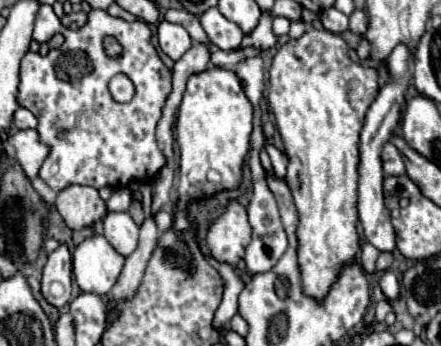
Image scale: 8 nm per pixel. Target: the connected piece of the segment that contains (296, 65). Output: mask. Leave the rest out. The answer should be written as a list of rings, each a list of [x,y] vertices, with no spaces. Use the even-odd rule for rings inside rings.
[[[309,28],[301,38],[289,40],[273,58],[269,70],[269,106],[275,114],[279,134],[289,156],[287,184],[299,210],[299,266],[305,294],[321,300],[337,280],[343,264],[351,262],[359,250],[357,224],[357,166],[359,166],[359,132],[365,112],[379,90],[379,72],[363,68],[349,58],[347,42],[329,30]]]

